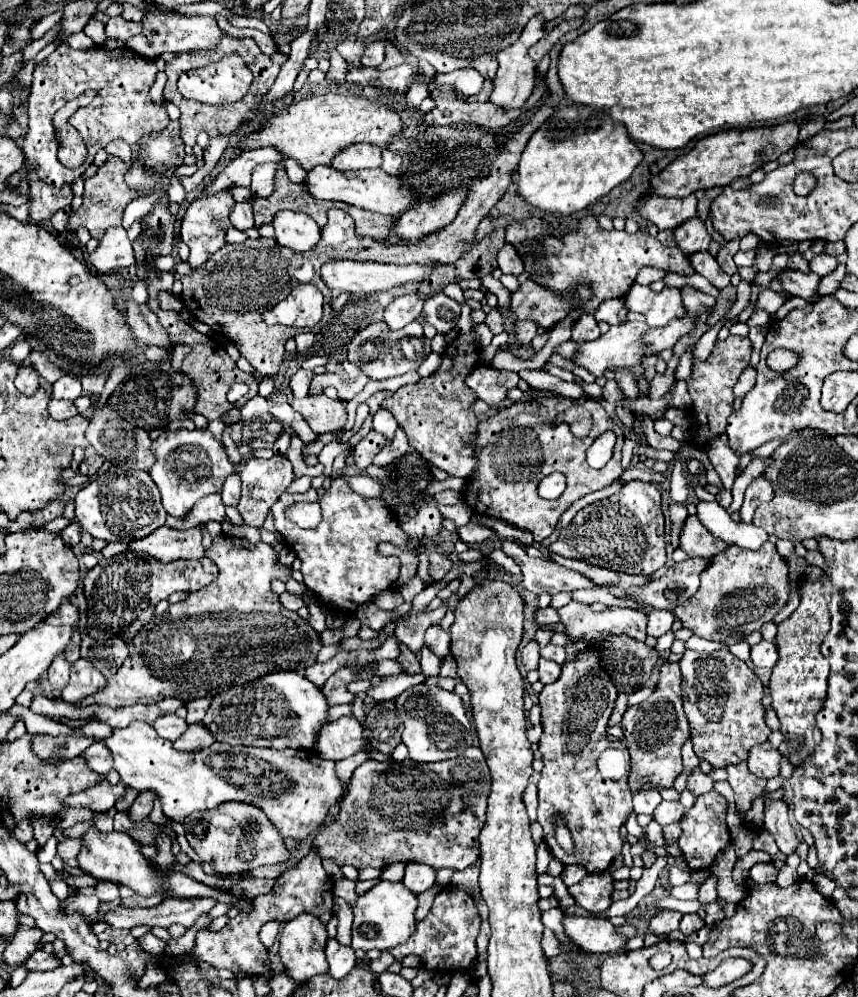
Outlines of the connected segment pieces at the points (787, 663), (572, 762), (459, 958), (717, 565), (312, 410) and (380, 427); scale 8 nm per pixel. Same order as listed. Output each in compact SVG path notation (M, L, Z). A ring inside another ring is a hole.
M807 567L801 579L801 605L793 615L777 627L777 649L779 661L773 667L769 681L773 707L781 721L781 733L787 737L779 753L789 759L793 767L799 767L805 757L815 753L815 747L821 743L821 731L815 723L815 715L821 711L827 699L827 677L829 661L821 655L819 647L823 637L829 633L829 599L831 599L831 579L817 567Z
M593 645L579 653L577 657L569 659L563 665L561 677L553 685L545 685L539 693L539 707L541 707L541 725L543 735L539 739L539 751L543 755L543 773L539 781L539 823L543 827L543 841L549 847L551 855L557 857L563 865L581 865L589 873L593 871L607 871L613 859L621 853L623 841L619 835L619 829L625 825L629 813L633 813L631 807L631 789L627 785L627 779L615 779L615 763L603 761L601 753L609 749L607 741L607 721L613 713L617 689L609 677L609 673L603 669L603 657L599 649L593 649ZM555 817L563 817L567 829L571 831L575 851L565 853L557 839L555 839Z
M443 889L435 897L429 915L415 925L413 935L403 945L397 945L389 953L399 961L409 953L419 955L423 967L435 973L445 973L451 969L471 973L477 957L475 939L479 935L479 925L481 925L481 917L477 913L473 897L461 889Z
M767 541L757 551L729 547L713 557L711 565L701 573L701 587L697 595L677 607L675 617L695 635L709 641L721 641L729 647L743 641L745 635L761 629L763 623L773 621L787 601L789 567L787 561L777 553L775 545Z
M309 395L305 399L293 399L291 407L307 421L315 435L335 431L344 427L347 411L339 399L325 395Z
M379 409L379 411L375 413L375 417L373 417L373 429L375 429L375 431L379 431L381 435L385 435L385 441L387 441L387 443L391 443L391 441L393 441L395 431L399 429L399 425L397 425L395 417L393 417L389 411Z

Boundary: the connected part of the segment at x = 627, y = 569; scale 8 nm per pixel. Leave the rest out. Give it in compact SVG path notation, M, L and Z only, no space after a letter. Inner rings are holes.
M629 481L619 493L583 507L573 521L561 529L557 541L549 545L549 551L611 571L635 575L655 573L665 565L663 511L657 487L643 481Z

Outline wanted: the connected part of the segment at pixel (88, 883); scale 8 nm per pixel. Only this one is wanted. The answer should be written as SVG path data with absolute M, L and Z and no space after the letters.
M57 871L57 877L61 879L61 881L65 881L71 889L85 889L85 887L93 887L93 885L97 885L97 879L93 879L91 875L63 875L63 871Z

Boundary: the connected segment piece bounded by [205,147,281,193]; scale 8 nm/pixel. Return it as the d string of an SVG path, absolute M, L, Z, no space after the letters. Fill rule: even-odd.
M261 147L261 149L243 151L241 155L237 155L237 157L215 177L215 181L205 189L205 193L213 193L213 191L225 189L225 187L249 185L253 167L259 165L259 163L265 163L265 161L281 161L281 153L275 151L273 147Z

